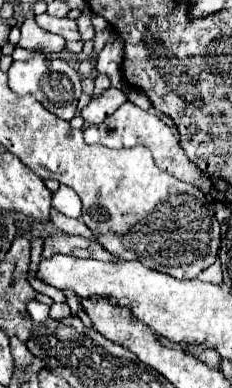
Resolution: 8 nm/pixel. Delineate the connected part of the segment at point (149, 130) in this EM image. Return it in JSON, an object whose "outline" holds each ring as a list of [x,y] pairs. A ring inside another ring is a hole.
{"outline":[[[125,102],[113,116],[109,116],[103,124],[95,124],[85,128],[85,142],[87,144],[103,144],[107,148],[131,148],[131,146],[145,146],[153,152],[153,158],[157,162],[157,166],[165,172],[169,172],[171,176],[175,176],[177,180],[189,182],[193,186],[197,186],[203,192],[211,192],[213,184],[209,184],[211,180],[199,172],[199,168],[195,168],[195,164],[191,164],[191,160],[185,156],[183,148],[179,146],[177,136],[173,134],[173,130],[155,114],[141,110],[139,106],[131,106],[129,102]]]}

